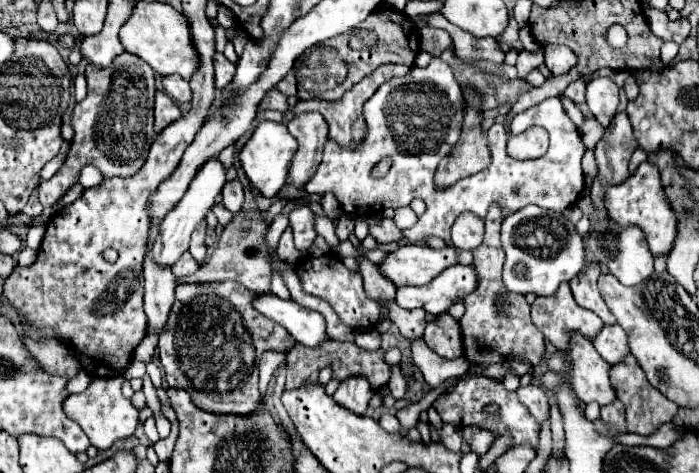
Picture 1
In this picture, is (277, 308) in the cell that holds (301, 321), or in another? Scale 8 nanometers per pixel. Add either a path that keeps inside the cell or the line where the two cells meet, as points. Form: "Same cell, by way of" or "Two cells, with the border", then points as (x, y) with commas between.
Same cell, by way of (289, 311)

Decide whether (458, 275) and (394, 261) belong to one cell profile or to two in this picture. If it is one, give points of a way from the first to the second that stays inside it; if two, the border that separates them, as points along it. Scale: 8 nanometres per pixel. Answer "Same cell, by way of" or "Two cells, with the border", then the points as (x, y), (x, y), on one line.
Two cells, with the border (396, 287), (406, 285), (428, 284), (435, 276), (438, 276), (441, 272), (443, 272), (445, 268), (448, 268), (449, 266), (458, 263)

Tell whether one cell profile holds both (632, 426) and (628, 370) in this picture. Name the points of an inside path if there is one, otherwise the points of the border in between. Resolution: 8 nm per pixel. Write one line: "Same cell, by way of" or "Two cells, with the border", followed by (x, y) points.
Same cell, by way of (636, 398)

